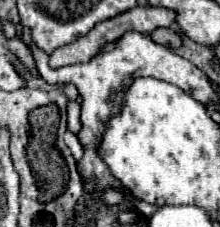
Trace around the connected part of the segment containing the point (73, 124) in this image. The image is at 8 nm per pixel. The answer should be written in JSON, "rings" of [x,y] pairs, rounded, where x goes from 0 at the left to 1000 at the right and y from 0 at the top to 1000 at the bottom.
{"rings":[[[318,445],[309,454],[309,577],[355,595],[364,568],[373,568],[373,542],[364,542],[364,463],[345,445]]]}

